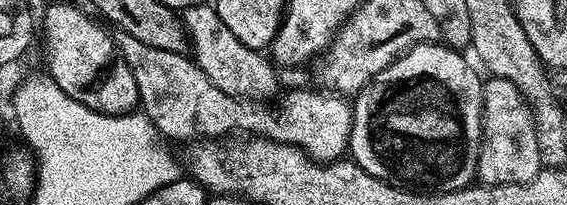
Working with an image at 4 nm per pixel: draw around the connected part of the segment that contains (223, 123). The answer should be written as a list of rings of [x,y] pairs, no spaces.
[[[118,33],[116,37],[116,44],[118,51],[121,53],[122,58],[128,63],[128,67],[132,71],[132,79],[136,79],[136,87],[138,88],[139,102],[144,106],[144,112],[149,117],[150,122],[153,123],[155,130],[163,138],[171,137],[174,141],[186,141],[185,143],[198,143],[203,139],[222,139],[227,135],[234,135],[239,129],[242,135],[253,135],[255,137],[265,137],[267,141],[279,141],[285,145],[295,145],[297,149],[303,149],[309,157],[314,161],[320,161],[323,163],[329,163],[331,161],[337,161],[343,156],[350,148],[350,132],[352,131],[352,119],[354,118],[354,110],[351,102],[347,100],[341,93],[331,93],[329,91],[319,91],[314,89],[294,89],[286,98],[282,101],[282,106],[279,109],[269,109],[269,104],[260,101],[251,101],[249,99],[239,99],[228,95],[224,91],[220,91],[220,87],[216,87],[216,83],[212,83],[212,79],[208,79],[208,75],[204,75],[204,71],[200,71],[200,67],[193,61],[186,53],[173,53],[172,51],[164,51],[163,49],[157,49],[156,47],[148,47],[148,43],[140,43],[140,39],[132,39],[132,35],[127,33]]]

